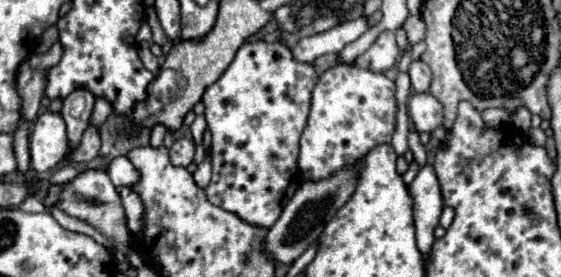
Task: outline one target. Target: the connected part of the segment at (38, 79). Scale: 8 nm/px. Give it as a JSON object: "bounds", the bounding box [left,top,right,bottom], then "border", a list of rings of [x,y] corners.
{"bounds":[16,43,62,121],"border":[[[54,43],[52,49],[44,55],[34,55],[30,59],[26,59],[20,69],[18,69],[18,77],[16,77],[16,91],[20,95],[20,115],[26,121],[34,121],[38,107],[40,107],[40,99],[44,95],[44,87],[46,87],[46,69],[54,67],[62,57],[62,45]]]}

